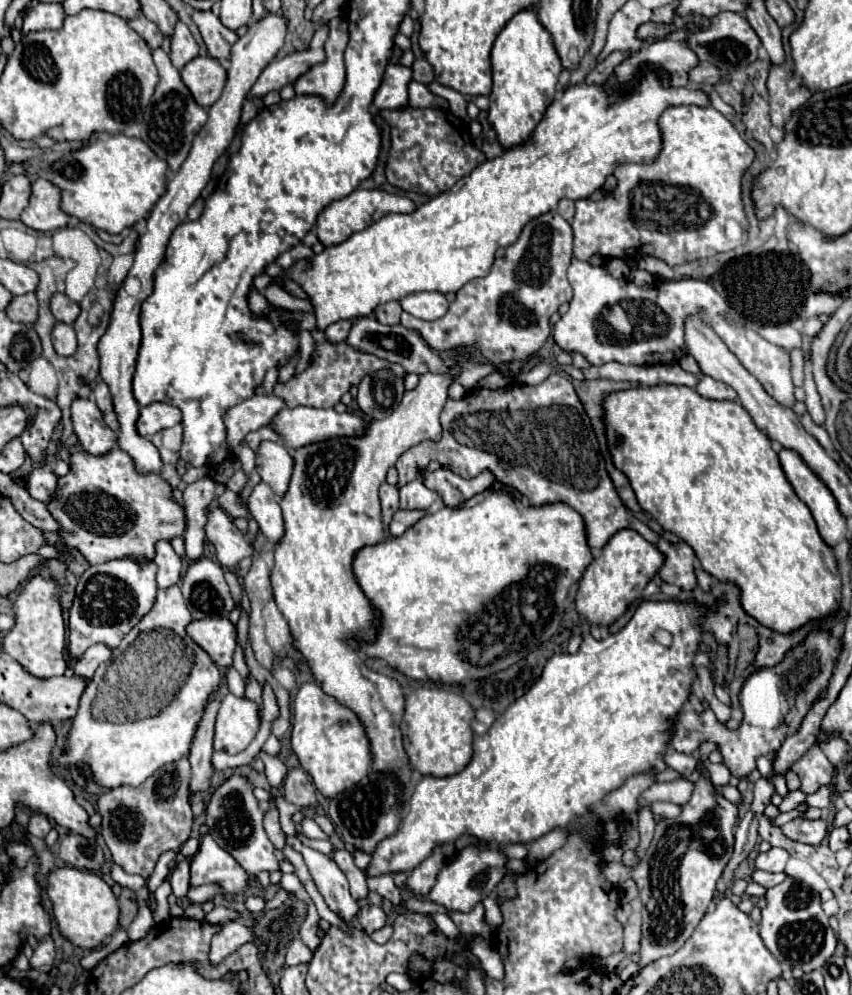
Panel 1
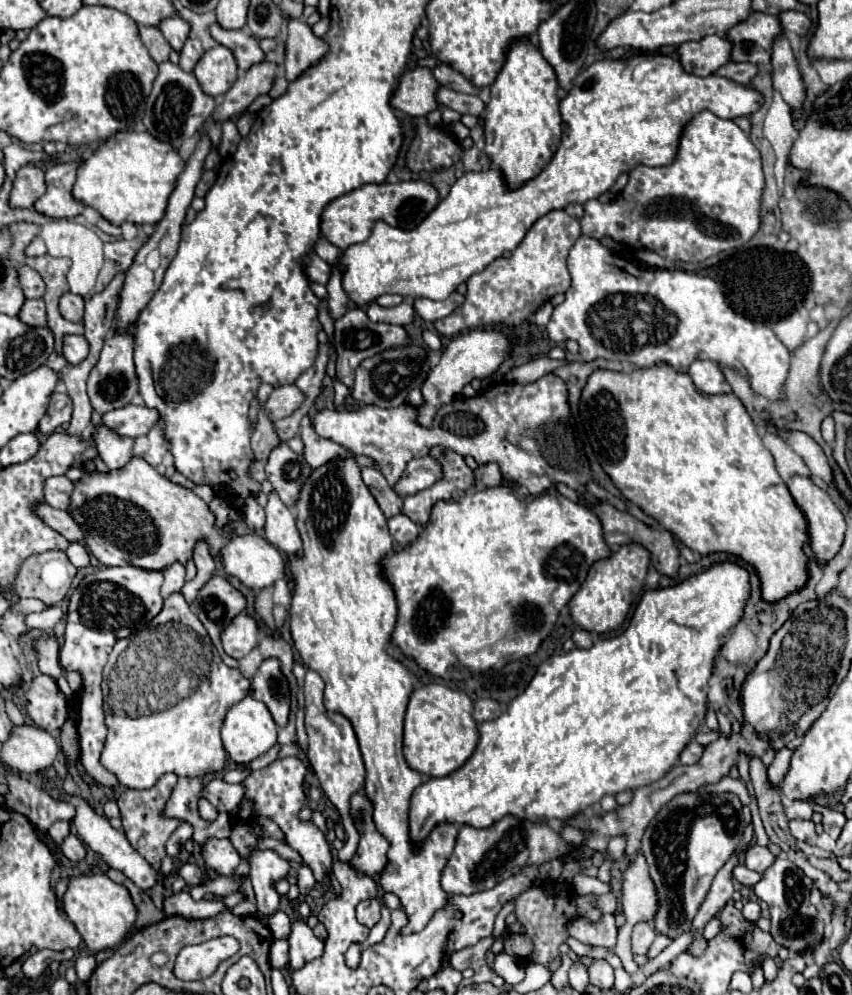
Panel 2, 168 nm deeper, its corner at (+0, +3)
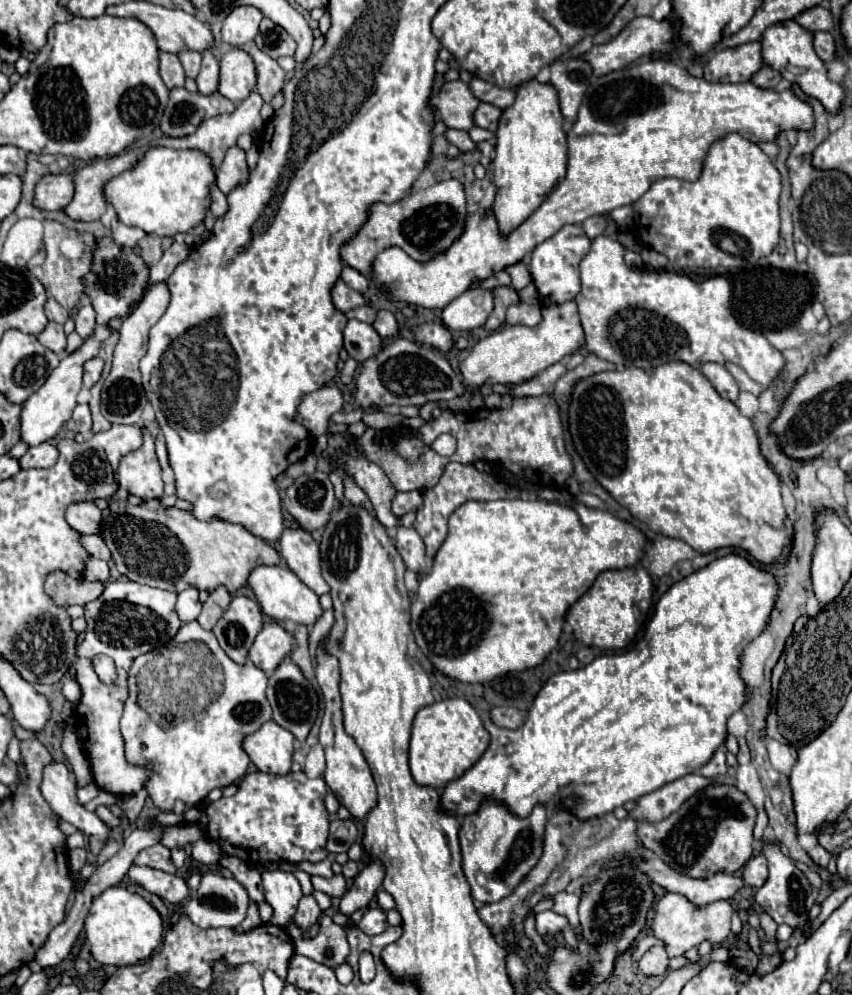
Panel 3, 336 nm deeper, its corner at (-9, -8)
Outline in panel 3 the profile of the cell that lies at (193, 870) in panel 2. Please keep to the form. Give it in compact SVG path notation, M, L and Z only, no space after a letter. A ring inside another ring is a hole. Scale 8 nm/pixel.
M207 872L203 874L199 890L191 894L179 912L185 912L199 928L237 928L245 920L247 908L249 896L235 878L227 880L217 872ZM221 912L229 912L229 924L207 922L207 916L221 916Z

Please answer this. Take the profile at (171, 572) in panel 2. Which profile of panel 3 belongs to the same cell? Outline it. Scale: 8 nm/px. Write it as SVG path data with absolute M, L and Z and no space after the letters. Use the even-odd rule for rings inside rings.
M189 588L189 590L179 592L179 596L177 596L177 614L179 614L181 622L187 624L191 620L197 620L199 612L201 612L199 592L195 588Z

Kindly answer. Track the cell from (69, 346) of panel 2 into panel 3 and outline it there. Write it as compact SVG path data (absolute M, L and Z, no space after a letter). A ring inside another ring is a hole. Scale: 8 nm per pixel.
M93 358L89 362L85 362L85 376L83 376L83 386L85 388L93 388L103 372L103 360L101 358Z

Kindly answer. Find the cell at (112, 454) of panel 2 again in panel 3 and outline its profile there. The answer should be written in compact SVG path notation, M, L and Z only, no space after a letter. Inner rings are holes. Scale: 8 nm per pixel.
M142 429L143 446L123 456L119 466L119 486L143 500L163 496L161 464L155 454L155 442L149 430Z

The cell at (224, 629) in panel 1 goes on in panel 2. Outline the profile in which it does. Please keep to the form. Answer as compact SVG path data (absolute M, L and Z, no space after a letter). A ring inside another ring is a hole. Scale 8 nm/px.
M240 613L238 617L234 617L234 621L230 621L230 625L226 625L226 629L222 629L220 639L222 639L224 651L230 657L242 659L258 643L258 625L252 617L248 617L246 613Z

